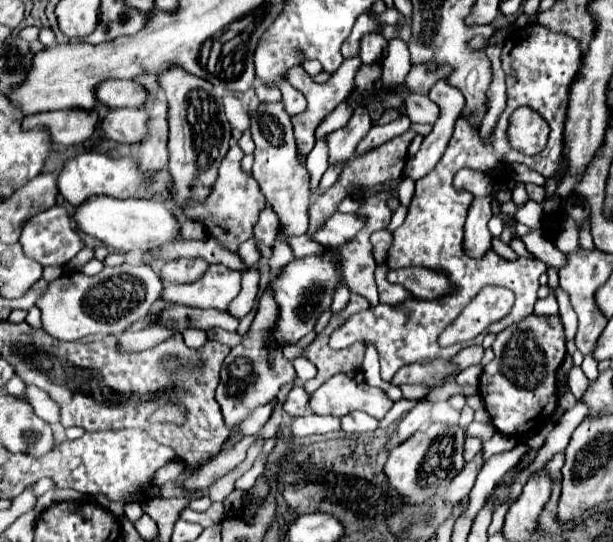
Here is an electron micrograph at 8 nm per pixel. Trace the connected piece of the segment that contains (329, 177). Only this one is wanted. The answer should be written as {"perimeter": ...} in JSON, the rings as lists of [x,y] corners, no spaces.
{"perimeter":[[[344,161],[342,165],[336,165],[336,167],[332,165],[332,167],[330,167],[330,169],[328,169],[328,171],[326,171],[322,176],[322,181],[320,181],[319,189],[328,189],[328,187],[332,187],[332,183],[336,183],[336,181],[338,181],[338,177],[340,177],[342,169],[346,167],[346,163],[348,163],[348,161]]]}

